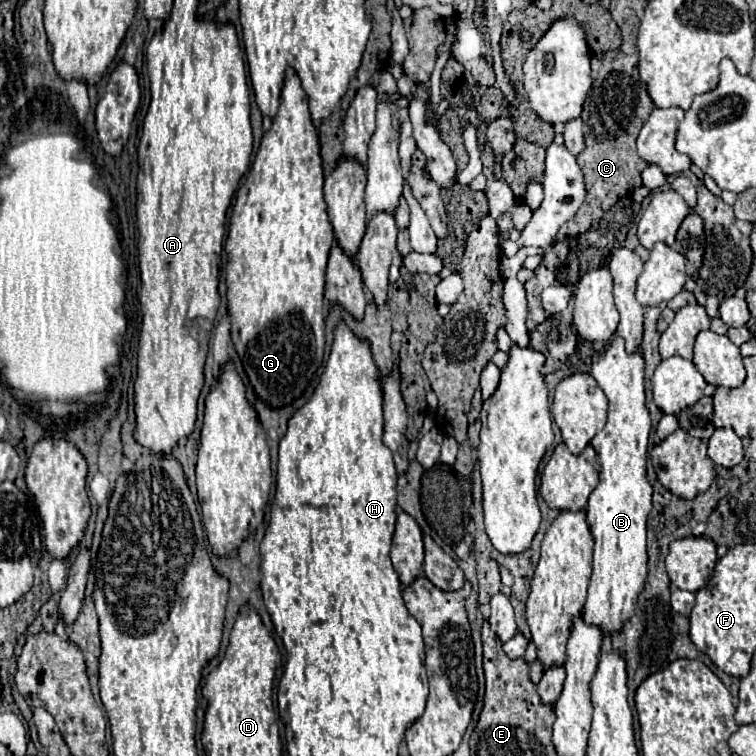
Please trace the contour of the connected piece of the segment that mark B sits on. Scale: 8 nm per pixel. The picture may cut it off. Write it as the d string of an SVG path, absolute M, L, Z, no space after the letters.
M612 335L600 345L590 373L606 393L610 409L602 433L596 433L592 439L592 447L598 453L600 481L586 505L594 535L594 561L582 613L586 623L598 625L604 635L612 635L632 617L636 597L646 579L646 517L652 509L652 485L646 479L646 449L652 421L644 399L644 357L640 351L628 353L620 335Z

